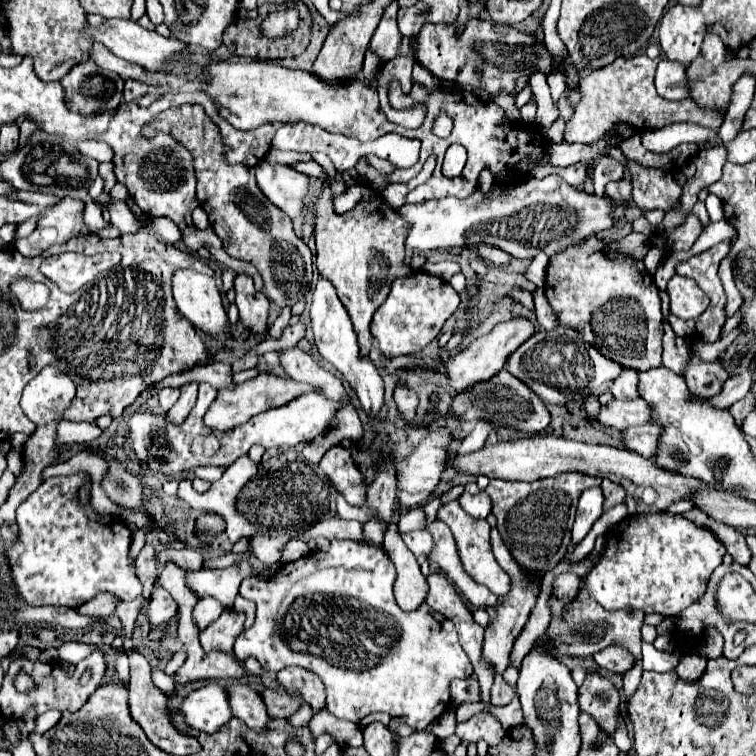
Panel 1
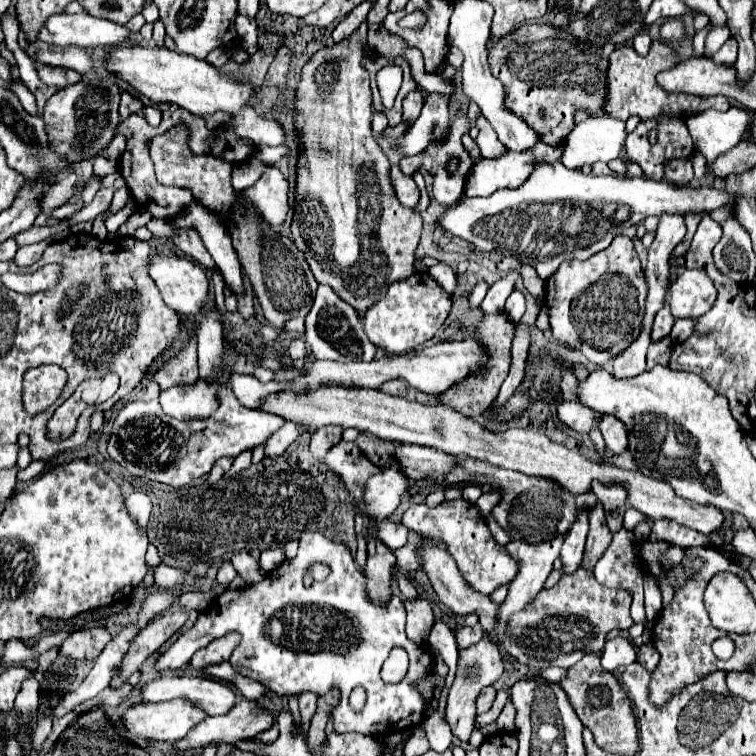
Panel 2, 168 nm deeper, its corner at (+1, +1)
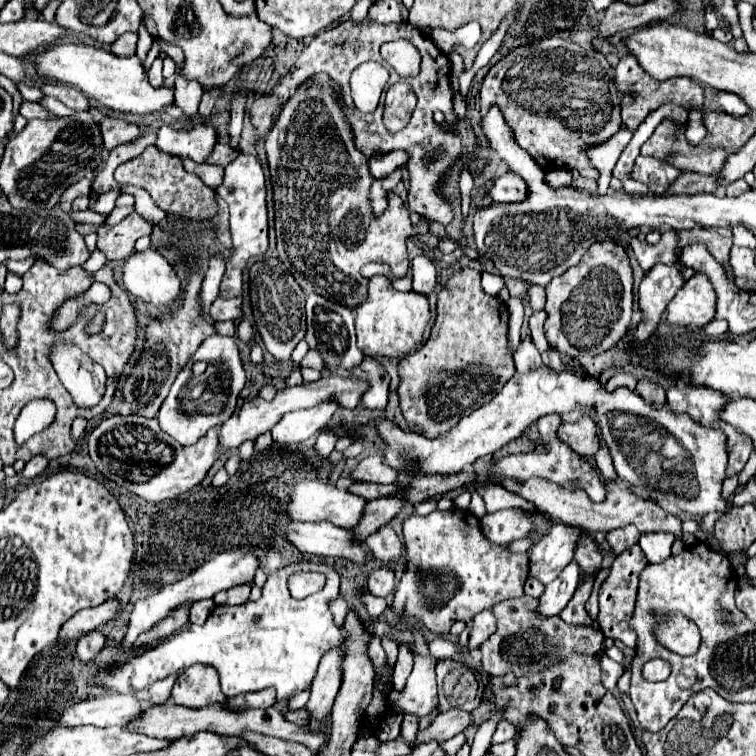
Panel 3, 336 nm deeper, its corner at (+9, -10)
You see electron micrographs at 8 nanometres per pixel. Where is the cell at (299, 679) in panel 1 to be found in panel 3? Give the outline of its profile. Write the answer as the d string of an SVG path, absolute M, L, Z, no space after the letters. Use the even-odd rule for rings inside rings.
M300 708L300 710L290 710L290 712L286 712L286 714L284 714L284 718L286 718L288 722L298 724L298 726L306 726L306 724L310 722L310 712L308 712L306 708Z

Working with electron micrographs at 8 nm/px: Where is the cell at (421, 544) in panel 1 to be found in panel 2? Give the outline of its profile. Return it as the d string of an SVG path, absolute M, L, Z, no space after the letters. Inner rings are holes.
M384 519L384 521L378 521L376 523L376 537L380 539L380 541L384 541L390 549L400 549L400 547L404 547L406 543L408 543L408 533L410 533L410 529L408 527L404 527L402 523L392 523L392 521L388 521L388 519Z

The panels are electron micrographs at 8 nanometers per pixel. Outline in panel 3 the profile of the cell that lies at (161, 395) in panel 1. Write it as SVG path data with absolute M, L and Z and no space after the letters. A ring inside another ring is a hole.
M222 334L210 336L208 340L204 340L204 344L200 344L200 348L192 354L192 358L186 362L186 366L174 380L172 390L158 412L160 428L180 444L194 444L210 428L224 424L232 416L238 402L238 394L244 388L244 384L246 374L242 368L236 340ZM194 364L208 366L202 374L194 374Z

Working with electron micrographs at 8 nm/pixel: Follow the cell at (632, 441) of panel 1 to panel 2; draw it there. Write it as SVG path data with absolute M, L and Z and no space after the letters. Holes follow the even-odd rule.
M604 415L600 421L600 431L604 435L606 447L612 453L620 455L620 453L628 451L628 429L620 419L616 419L612 415Z

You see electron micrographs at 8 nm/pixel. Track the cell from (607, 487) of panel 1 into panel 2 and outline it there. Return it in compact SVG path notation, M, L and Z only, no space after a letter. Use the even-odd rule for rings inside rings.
M596 503L590 511L590 533L588 533L588 541L586 541L586 553L584 553L582 567L592 571L596 561L602 557L602 553L610 545L610 541L612 541L612 533L606 527L604 507L602 507L602 503Z

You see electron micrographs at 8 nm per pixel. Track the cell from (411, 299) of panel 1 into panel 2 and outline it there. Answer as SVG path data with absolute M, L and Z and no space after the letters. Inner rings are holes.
M414 273L408 279L396 281L388 287L382 301L374 303L364 315L364 331L368 339L384 349L388 355L400 355L418 349L430 341L444 325L452 305L452 295L446 293L428 273Z

